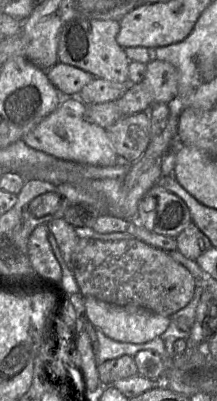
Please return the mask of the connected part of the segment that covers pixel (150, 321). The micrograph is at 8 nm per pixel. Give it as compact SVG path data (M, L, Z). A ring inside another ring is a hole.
M94 296L84 297L85 315L88 321L99 328L107 337L117 342L143 344L159 337L168 328L170 317L152 312L136 305L115 305L97 299Z

